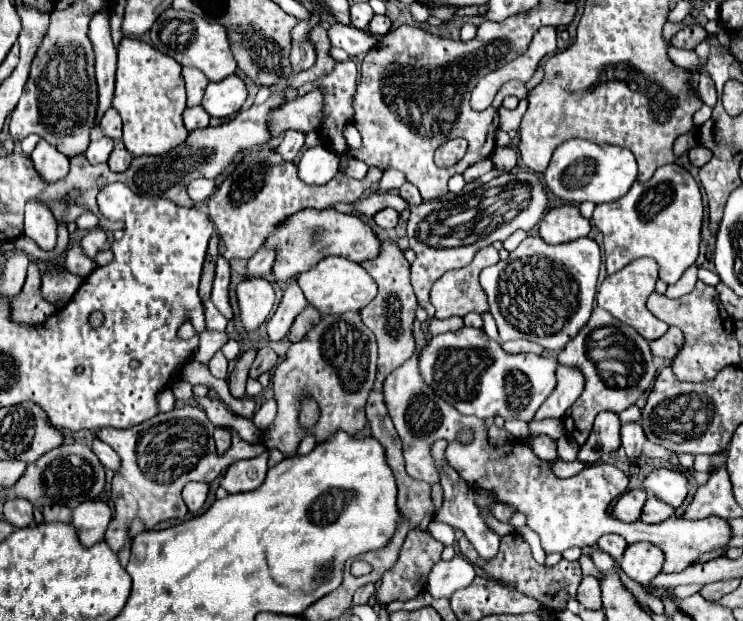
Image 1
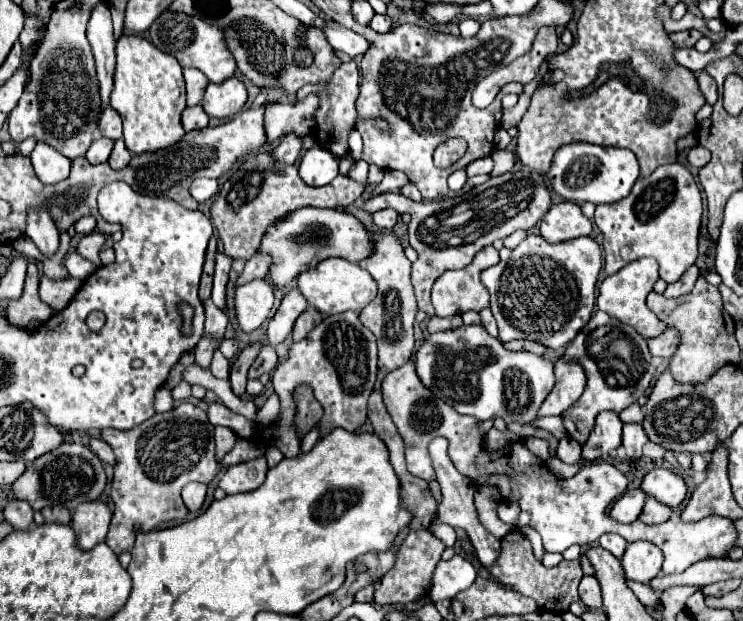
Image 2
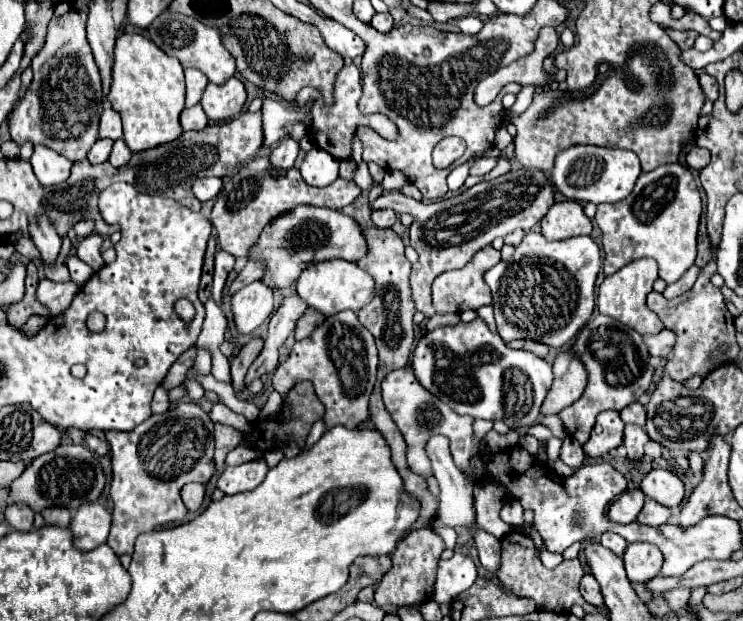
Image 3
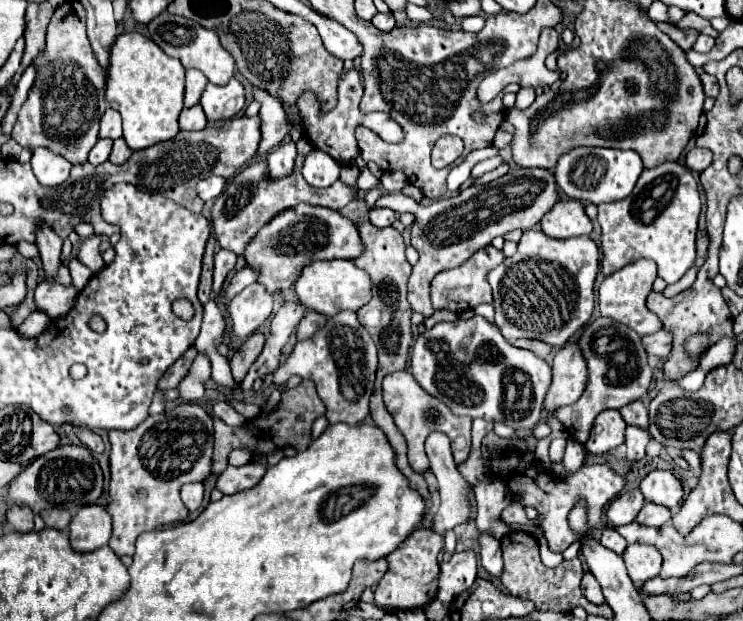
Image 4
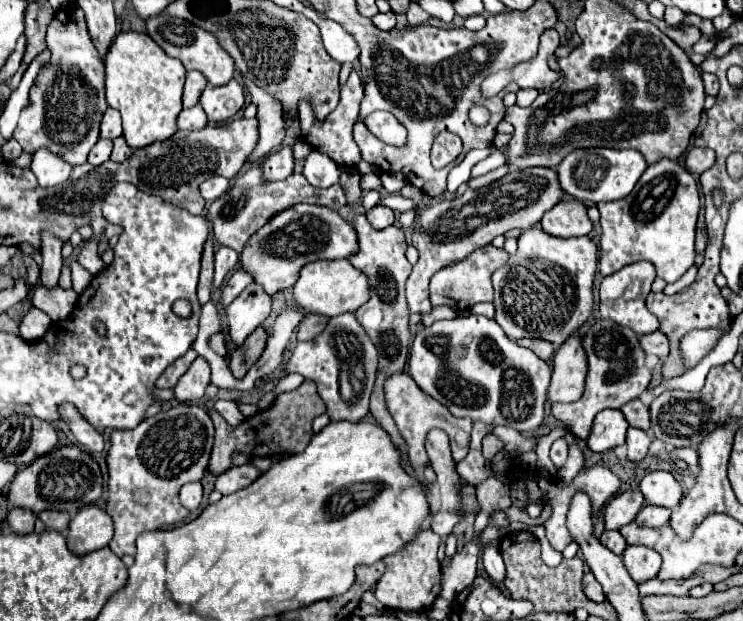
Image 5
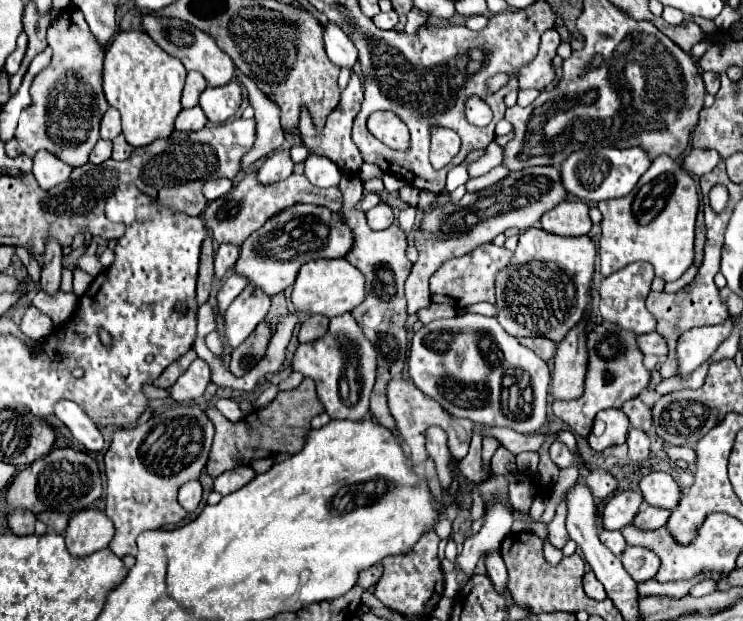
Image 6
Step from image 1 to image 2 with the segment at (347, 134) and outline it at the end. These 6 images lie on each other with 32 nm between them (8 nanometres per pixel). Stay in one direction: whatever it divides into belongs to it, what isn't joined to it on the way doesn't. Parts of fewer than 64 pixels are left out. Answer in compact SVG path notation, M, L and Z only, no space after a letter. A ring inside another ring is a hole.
M354 129L348 136L348 144L350 148L350 155L356 161L360 160L360 156L363 149L363 142L359 132Z

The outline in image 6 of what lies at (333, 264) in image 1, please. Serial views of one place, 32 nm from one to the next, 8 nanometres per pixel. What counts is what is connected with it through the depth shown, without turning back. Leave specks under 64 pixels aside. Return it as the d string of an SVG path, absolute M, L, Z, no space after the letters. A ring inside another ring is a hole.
M318 258L306 262L300 268L296 282L292 286L292 304L296 312L302 316L322 314L334 318L344 312L350 312L362 300L364 300L364 276L344 258Z

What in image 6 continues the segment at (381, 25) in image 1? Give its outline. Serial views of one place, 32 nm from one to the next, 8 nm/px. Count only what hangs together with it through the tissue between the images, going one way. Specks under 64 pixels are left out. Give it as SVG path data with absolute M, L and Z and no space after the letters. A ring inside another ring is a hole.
M396 10L380 12L380 14L374 16L372 20L374 20L374 24L376 24L378 28L382 28L382 30L390 30L390 28L394 28L394 26L398 24L398 12L396 12Z

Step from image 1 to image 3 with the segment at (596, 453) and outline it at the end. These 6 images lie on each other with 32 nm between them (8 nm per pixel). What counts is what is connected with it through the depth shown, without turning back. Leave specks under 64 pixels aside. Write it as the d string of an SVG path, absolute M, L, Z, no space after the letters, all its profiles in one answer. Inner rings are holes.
M616 410L600 412L596 424L592 428L590 440L584 444L584 452L588 456L602 456L622 444L624 436L624 422Z

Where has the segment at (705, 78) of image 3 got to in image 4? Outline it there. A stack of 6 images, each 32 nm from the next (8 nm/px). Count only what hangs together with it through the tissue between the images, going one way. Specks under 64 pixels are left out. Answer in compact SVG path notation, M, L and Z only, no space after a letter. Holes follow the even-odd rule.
M702 72L702 74L700 74L700 80L702 80L702 86L704 86L704 92L706 92L706 96L712 96L712 98L716 98L716 96L718 96L718 84L716 84L716 78L714 78L712 74L706 74L706 72Z

